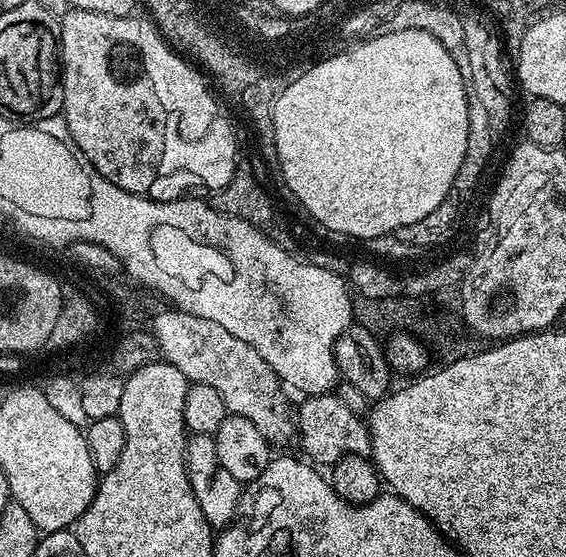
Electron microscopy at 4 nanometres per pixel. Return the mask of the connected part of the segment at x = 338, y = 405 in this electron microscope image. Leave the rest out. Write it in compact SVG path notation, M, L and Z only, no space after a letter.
M337 393L315 394L307 397L306 402L299 408L298 414L296 410L296 438L302 441L302 450L307 459L311 463L317 464L322 468L329 468L338 462L344 456L349 454L369 455L370 444L368 441L368 426L365 421L358 419L358 414L345 402L342 398L337 398Z

